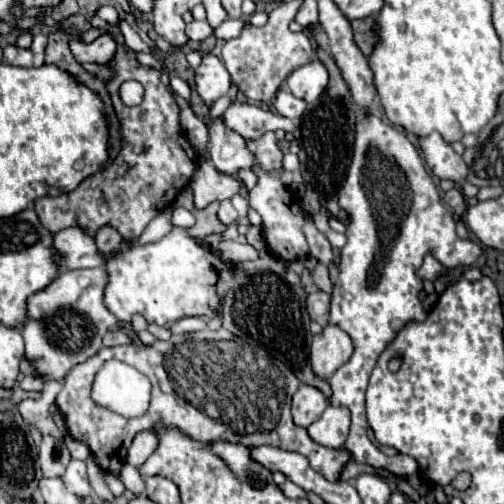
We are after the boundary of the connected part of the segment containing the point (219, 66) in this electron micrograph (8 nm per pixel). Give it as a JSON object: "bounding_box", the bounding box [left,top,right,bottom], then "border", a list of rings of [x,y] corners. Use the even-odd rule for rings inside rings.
{"bounding_box":[193,53,231,107],"border":[[[215,53],[203,55],[201,65],[195,69],[193,81],[197,85],[199,97],[203,99],[207,107],[211,107],[219,97],[227,95],[229,85],[231,85],[231,77]]]}

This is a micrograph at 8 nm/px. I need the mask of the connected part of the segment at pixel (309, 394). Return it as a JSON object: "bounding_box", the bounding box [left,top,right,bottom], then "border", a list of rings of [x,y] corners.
{"bounding_box":[293,387,327,427],"border":[[[299,387],[293,395],[293,423],[299,427],[309,427],[313,421],[321,417],[327,405],[327,399],[315,387]]]}

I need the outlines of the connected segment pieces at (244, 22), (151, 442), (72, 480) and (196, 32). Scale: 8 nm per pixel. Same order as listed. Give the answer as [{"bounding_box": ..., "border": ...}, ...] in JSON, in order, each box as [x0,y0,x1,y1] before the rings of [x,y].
[{"bounding_box":[215,19,249,39],"border":[[[227,19],[227,21],[223,21],[217,29],[215,29],[215,37],[217,39],[235,39],[235,37],[239,37],[241,35],[241,31],[245,29],[249,25],[249,19]]]},{"bounding_box":[127,431,159,467],"border":[[[143,431],[133,439],[133,445],[127,451],[127,463],[131,463],[133,467],[141,467],[147,461],[147,457],[157,449],[157,445],[159,445],[157,435]]]},{"bounding_box":[61,459,91,499],"border":[[[73,459],[61,479],[63,479],[67,491],[71,491],[73,495],[77,495],[81,499],[91,497],[91,485],[89,485],[87,473],[85,473],[85,461]]]},{"bounding_box":[185,19,213,41],"border":[[[195,19],[195,21],[191,21],[187,25],[185,33],[189,35],[191,41],[205,41],[209,35],[213,35],[213,29],[211,29],[211,25],[207,21],[197,21]]]}]

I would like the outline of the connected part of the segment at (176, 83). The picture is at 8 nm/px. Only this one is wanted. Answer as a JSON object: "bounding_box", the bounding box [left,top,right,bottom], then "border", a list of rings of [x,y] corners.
{"bounding_box":[171,75,191,105],"border":[[[171,75],[171,87],[175,89],[175,93],[179,93],[179,95],[187,101],[187,105],[191,105],[191,103],[189,103],[189,93],[191,93],[191,91],[189,91],[189,85],[187,85],[183,79],[179,79],[177,75]]]}

